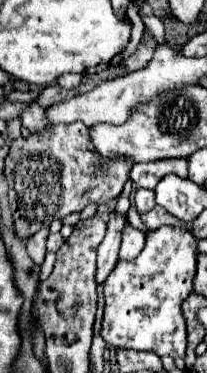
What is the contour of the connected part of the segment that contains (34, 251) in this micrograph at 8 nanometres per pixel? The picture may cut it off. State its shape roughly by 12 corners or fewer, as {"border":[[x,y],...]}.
{"border":[[47,229],[25,243],[29,257],[37,265],[45,261]]}

